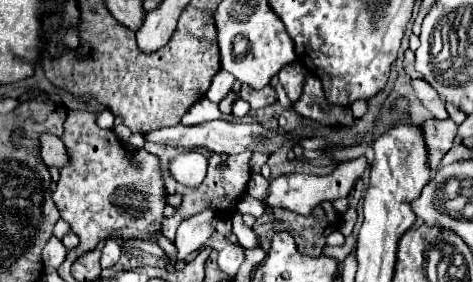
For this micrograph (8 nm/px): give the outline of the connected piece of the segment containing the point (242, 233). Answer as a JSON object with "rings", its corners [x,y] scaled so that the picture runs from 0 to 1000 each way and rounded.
{"rings":[[[505,752],[490,770],[490,823],[501,837],[505,865],[518,879],[535,883],[548,872],[545,840],[531,809],[518,801]]]}

